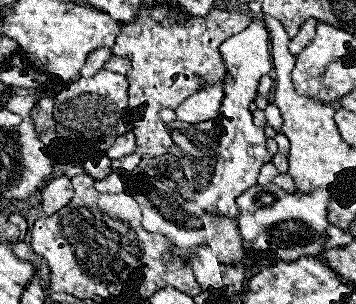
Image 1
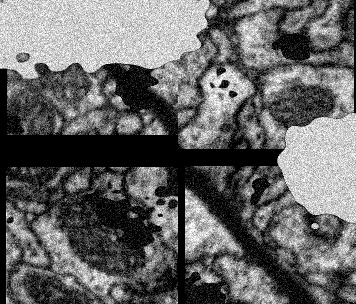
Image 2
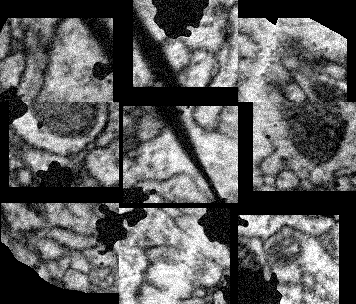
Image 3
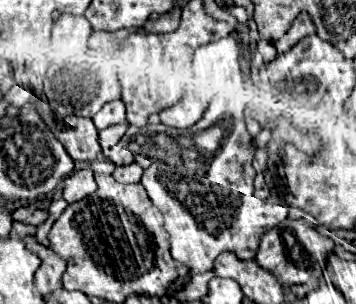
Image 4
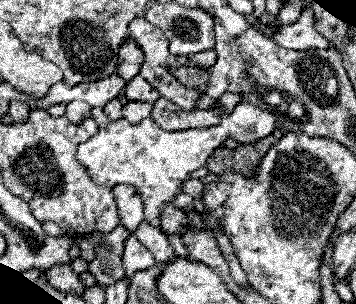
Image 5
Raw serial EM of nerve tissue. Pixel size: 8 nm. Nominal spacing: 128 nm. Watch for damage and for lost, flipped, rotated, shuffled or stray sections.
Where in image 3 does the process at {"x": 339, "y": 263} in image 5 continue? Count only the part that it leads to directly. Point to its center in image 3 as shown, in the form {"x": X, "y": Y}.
{"x": 11, "y": 67}

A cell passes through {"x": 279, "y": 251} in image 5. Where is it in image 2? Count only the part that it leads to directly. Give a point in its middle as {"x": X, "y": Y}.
{"x": 305, "y": 103}

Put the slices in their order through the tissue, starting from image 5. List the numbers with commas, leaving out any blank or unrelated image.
5, 3, 2, 4, 1

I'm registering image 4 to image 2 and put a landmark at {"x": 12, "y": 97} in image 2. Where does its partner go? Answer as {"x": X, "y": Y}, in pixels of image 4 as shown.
{"x": 18, "y": 135}

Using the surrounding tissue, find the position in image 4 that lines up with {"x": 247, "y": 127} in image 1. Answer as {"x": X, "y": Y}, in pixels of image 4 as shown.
{"x": 243, "y": 134}

